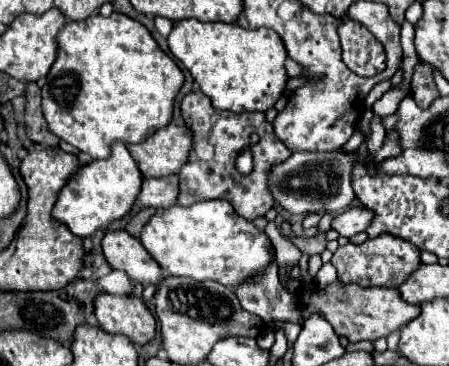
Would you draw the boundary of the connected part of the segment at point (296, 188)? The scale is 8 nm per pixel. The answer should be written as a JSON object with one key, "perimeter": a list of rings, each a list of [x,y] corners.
{"perimeter":[[[295,152],[283,164],[269,172],[269,188],[273,198],[291,214],[325,214],[339,212],[355,198],[351,188],[351,164],[355,156],[343,152]]]}

